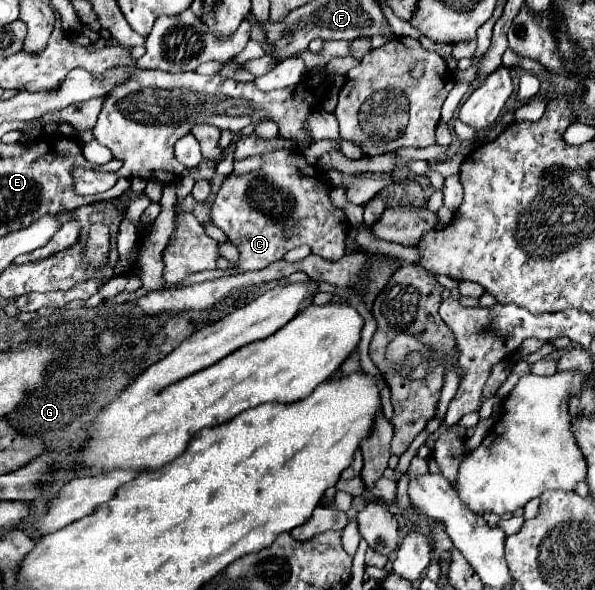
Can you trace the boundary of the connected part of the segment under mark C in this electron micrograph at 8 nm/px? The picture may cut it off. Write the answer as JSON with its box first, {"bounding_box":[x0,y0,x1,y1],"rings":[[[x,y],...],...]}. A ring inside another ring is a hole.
{"bounding_box":[211,151,347,275],"rings":[[[273,151],[273,153],[265,153],[263,155],[265,163],[259,169],[259,173],[249,173],[249,175],[229,175],[217,197],[215,203],[211,205],[211,221],[227,235],[227,239],[239,249],[239,261],[231,263],[225,269],[225,275],[237,275],[237,273],[245,273],[245,271],[257,271],[257,269],[265,269],[267,265],[279,261],[285,257],[287,251],[291,251],[293,247],[299,245],[309,245],[311,251],[315,255],[321,255],[325,259],[339,259],[345,255],[345,237],[347,237],[347,217],[341,209],[337,209],[331,201],[329,201],[329,189],[331,183],[327,185],[327,179],[323,177],[323,173],[317,167],[307,165],[305,157],[301,155],[301,151]],[[295,223],[299,223],[295,235],[285,241],[281,239],[283,229],[293,227]]]}

